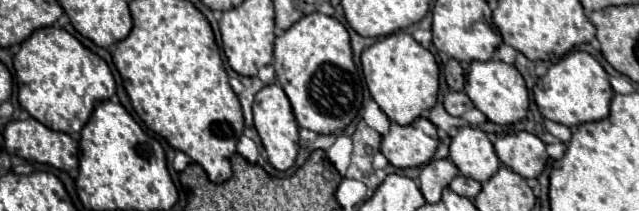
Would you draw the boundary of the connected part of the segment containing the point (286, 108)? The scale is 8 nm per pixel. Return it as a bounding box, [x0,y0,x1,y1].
[253,84,299,170]

